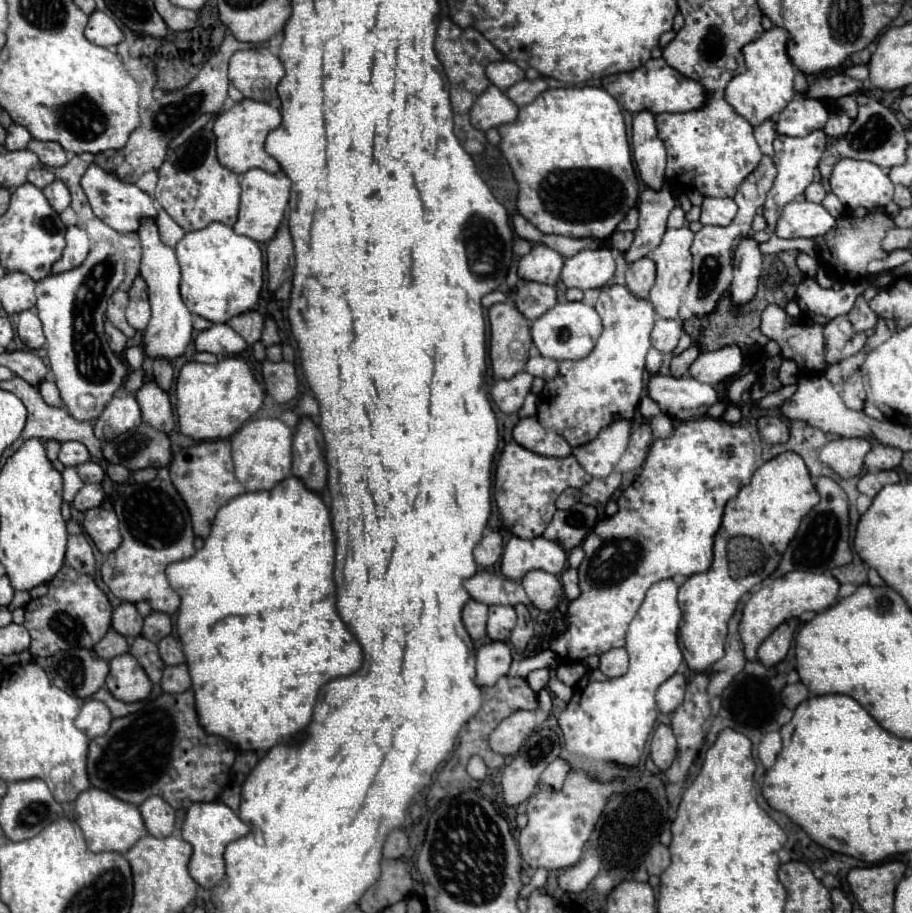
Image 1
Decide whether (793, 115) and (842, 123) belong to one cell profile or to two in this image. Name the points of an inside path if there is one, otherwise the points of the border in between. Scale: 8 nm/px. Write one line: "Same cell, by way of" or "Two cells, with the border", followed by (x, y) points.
Two cells, with the border (823, 129), (826, 125), (826, 122), (829, 120), (829, 117), (831, 116), (832, 108)

